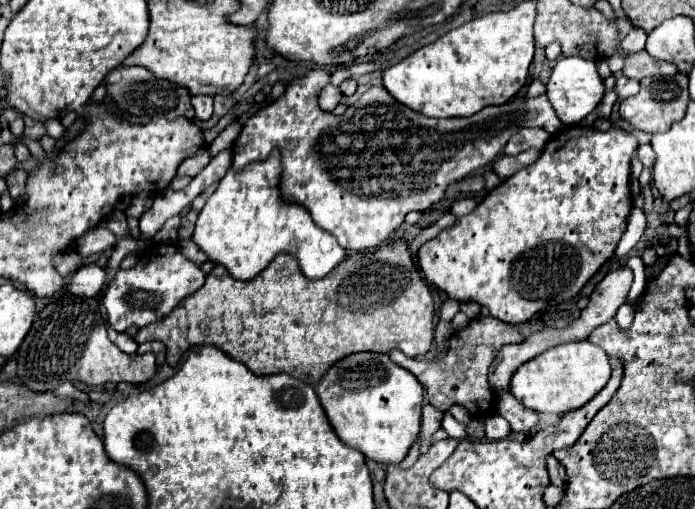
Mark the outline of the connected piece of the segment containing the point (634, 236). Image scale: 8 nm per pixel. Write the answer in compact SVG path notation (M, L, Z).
M634 208L628 218L628 228L616 248L616 256L624 258L638 244L638 240L644 236L644 230L646 230L646 216L640 208Z

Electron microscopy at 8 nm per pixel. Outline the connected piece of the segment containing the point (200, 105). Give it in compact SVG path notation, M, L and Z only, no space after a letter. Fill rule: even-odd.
M192 96L192 106L200 120L208 120L212 116L212 96Z

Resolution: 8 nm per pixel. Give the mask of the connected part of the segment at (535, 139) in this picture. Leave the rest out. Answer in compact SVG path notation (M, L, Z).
M522 128L508 140L504 154L516 156L528 148L542 150L544 144L546 144L546 130L544 128Z

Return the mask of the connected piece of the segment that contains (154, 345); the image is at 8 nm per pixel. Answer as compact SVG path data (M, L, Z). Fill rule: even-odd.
M148 342L148 344L140 344L138 352L140 352L140 354L142 354L142 352L154 352L154 354L156 354L156 358L158 358L160 362L164 362L166 346L164 346L162 342Z

